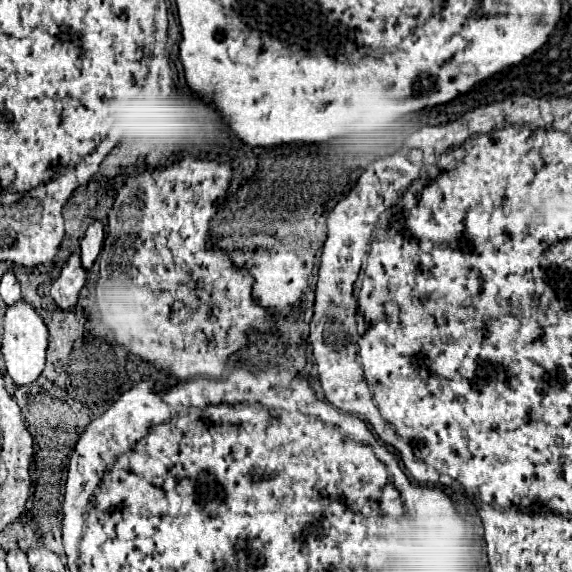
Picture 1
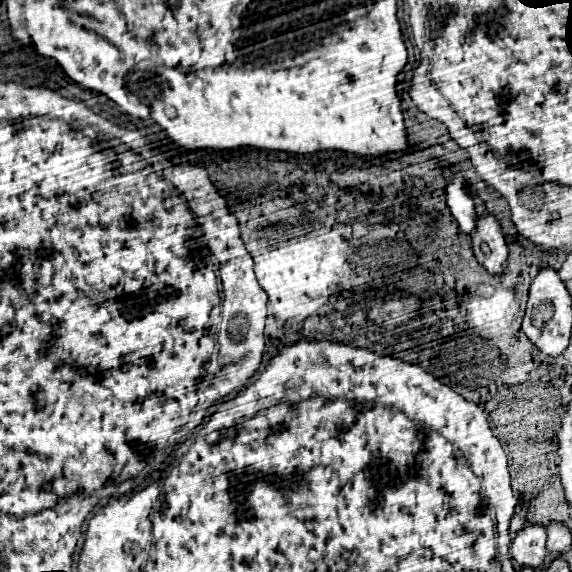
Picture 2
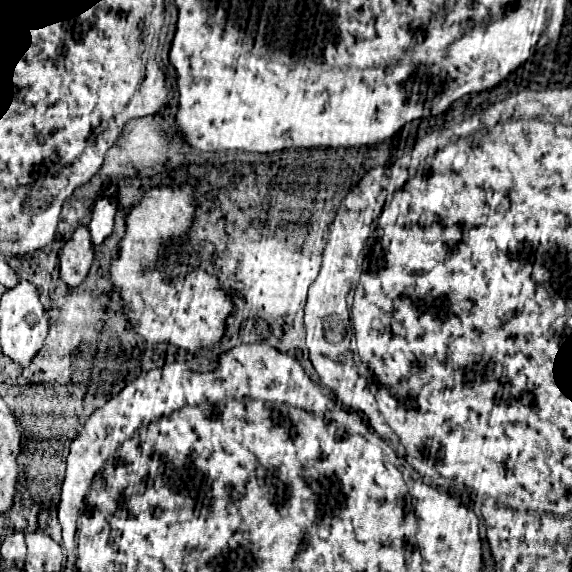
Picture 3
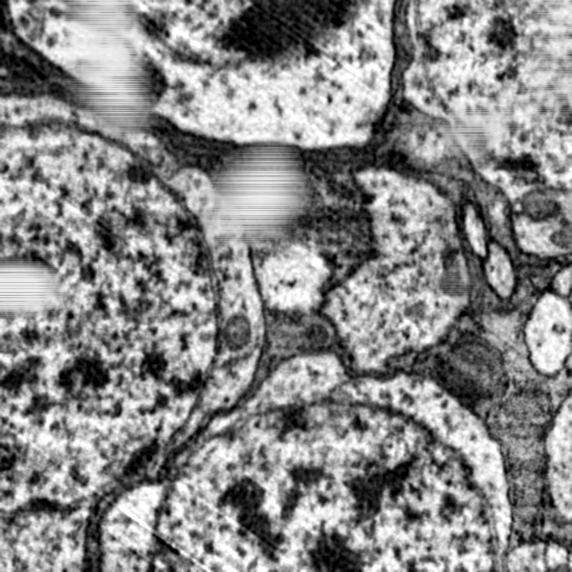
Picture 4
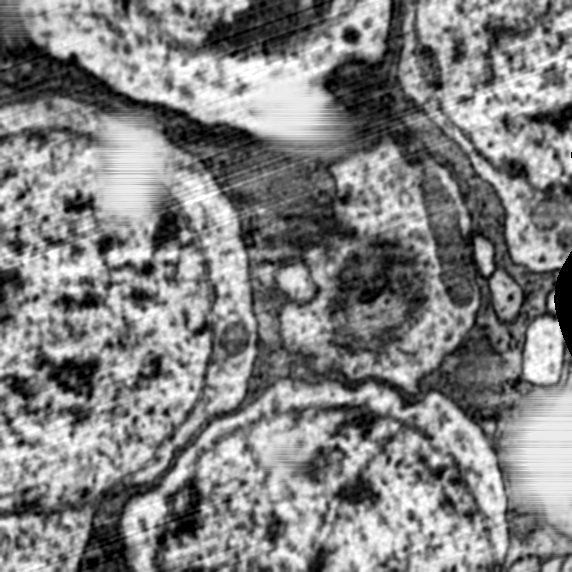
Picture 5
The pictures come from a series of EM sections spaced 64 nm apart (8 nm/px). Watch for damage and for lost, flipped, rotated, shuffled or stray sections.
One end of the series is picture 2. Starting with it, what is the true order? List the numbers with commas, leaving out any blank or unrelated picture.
2, 3, 4, 1, 5

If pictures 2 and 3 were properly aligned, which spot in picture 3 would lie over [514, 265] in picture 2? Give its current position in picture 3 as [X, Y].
[57, 265]

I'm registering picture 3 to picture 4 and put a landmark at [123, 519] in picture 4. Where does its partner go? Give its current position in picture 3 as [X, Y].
[448, 519]

